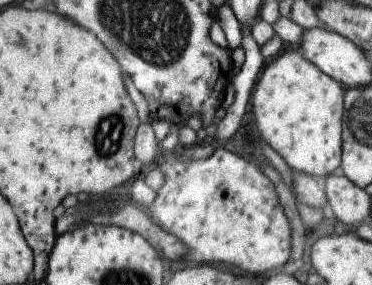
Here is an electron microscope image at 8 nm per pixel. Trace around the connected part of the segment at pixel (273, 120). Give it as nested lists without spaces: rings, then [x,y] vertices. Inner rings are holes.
[[[286,51],[268,65],[263,64],[253,86],[253,113],[261,137],[296,172],[323,179],[340,165],[340,117],[342,117],[342,87],[314,63],[296,51]]]

